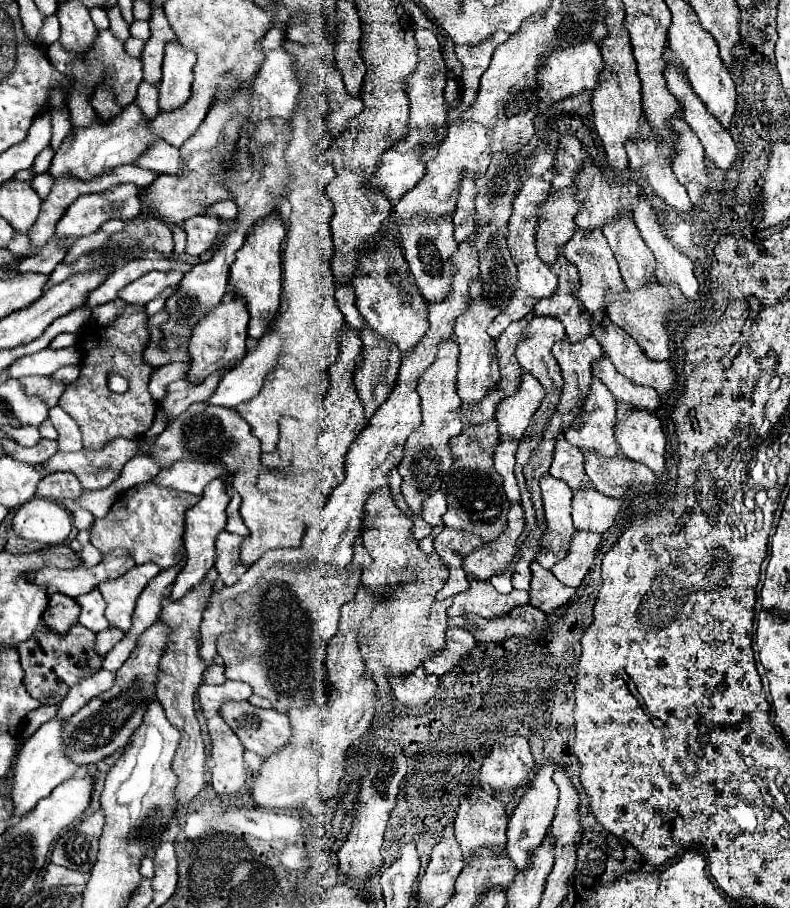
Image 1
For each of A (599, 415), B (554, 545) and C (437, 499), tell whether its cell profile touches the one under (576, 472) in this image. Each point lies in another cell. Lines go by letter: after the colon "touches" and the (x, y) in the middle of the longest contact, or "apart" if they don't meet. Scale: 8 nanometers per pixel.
A: touches (571, 443)
B: touches (562, 481)
C: apart

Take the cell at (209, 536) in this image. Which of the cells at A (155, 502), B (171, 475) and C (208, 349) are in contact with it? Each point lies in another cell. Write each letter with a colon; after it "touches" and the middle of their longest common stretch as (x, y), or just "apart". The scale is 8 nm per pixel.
A: touches (184, 525)
B: touches (209, 483)
C: apart

